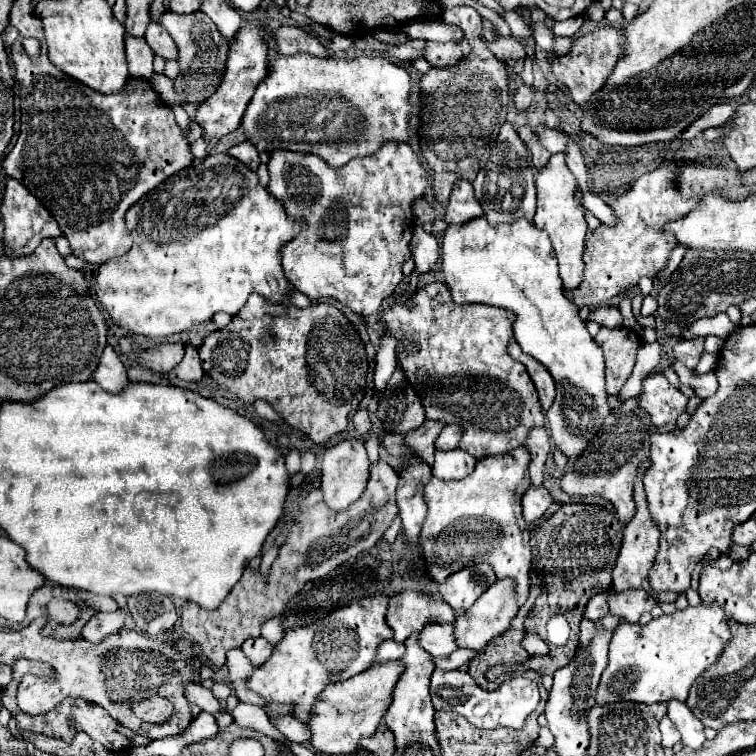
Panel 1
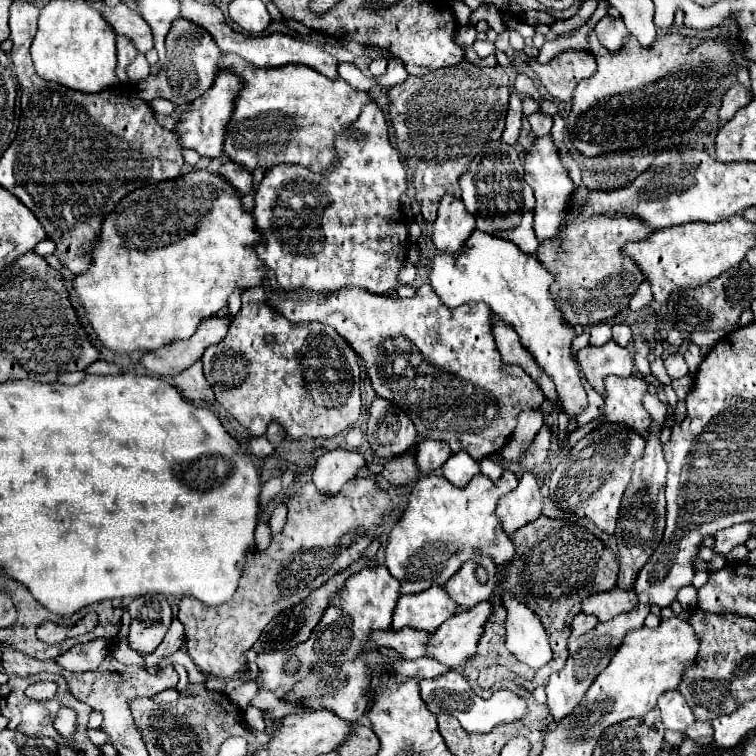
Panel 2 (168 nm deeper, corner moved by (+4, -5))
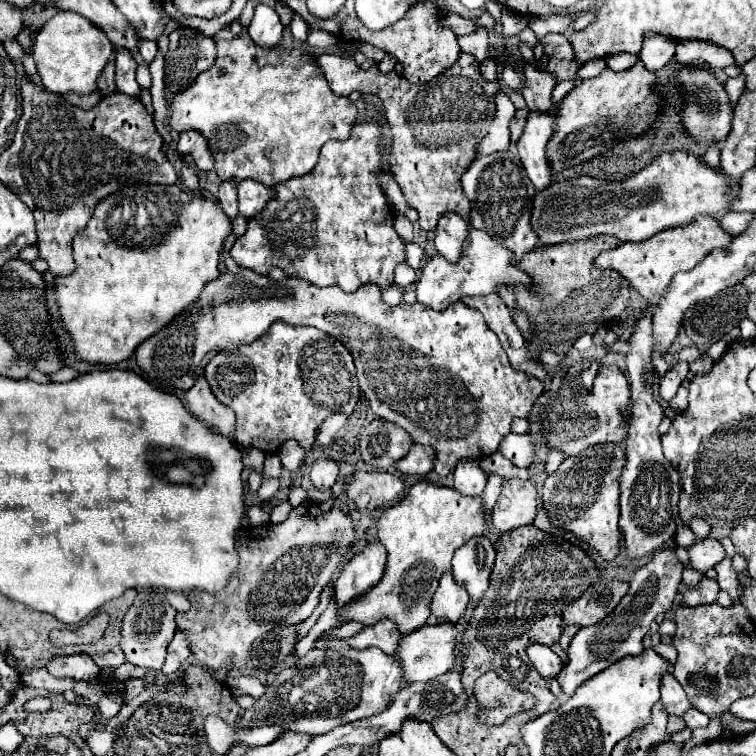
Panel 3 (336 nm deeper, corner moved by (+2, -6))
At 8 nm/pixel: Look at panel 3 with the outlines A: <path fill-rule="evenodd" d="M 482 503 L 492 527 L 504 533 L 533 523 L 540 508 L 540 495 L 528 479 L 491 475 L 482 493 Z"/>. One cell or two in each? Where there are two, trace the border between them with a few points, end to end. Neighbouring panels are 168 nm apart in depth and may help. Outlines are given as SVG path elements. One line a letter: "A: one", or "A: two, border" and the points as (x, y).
A: two, border (504, 478), (497, 496), (490, 513)

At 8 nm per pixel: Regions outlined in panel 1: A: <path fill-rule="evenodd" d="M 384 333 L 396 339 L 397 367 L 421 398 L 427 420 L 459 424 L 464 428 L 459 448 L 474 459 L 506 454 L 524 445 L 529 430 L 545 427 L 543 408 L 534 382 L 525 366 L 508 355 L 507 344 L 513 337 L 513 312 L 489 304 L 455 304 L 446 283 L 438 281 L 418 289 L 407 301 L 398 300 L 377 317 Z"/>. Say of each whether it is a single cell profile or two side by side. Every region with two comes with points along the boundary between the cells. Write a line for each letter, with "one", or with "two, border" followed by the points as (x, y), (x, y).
A: one

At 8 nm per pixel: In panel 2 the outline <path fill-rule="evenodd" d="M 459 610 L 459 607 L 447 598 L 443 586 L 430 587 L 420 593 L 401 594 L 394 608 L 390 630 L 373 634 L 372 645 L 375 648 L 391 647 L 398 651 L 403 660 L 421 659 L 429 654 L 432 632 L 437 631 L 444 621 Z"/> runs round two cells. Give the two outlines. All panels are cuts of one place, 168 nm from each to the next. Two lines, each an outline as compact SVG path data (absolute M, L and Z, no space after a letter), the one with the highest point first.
M443 586L430 587L430 589L420 593L401 594L400 598L398 598L398 604L394 608L391 628L394 631L405 630L405 627L409 627L410 630L435 632L444 621L459 610L459 607L447 598L447 593L443 591Z
M392 628L388 631L375 633L372 636L373 647L391 647L398 651L403 660L421 659L428 656L432 640L432 632L423 630L405 630L394 631Z

